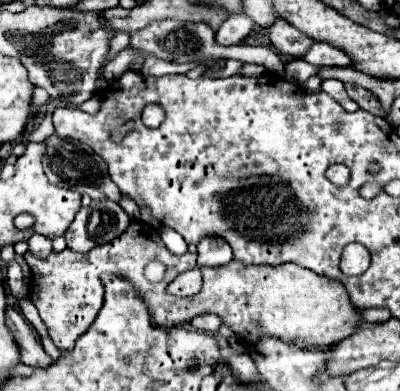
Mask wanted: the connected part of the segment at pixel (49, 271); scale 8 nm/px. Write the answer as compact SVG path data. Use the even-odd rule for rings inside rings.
M134 220L134 222L130 222L130 228L126 228L126 232L122 236L118 236L118 240L112 240L110 244L102 244L86 254L78 254L78 252L66 248L60 254L52 252L48 256L48 260L38 260L28 252L26 262L32 270L32 282L30 282L30 286L34 286L32 302L38 308L40 318L46 324L48 334L54 340L54 344L58 346L58 350L66 352L66 350L74 348L76 340L88 330L96 318L96 312L102 302L102 294L96 294L94 290L96 290L96 286L100 285L102 272L114 272L114 274L124 276L128 282L132 282L132 286L136 290L166 290L166 286L180 272L196 268L196 254L190 254L190 252L186 252L182 256L172 254L164 246L160 234L150 224ZM154 260L160 260L166 266L166 278L156 284L148 282L144 276L144 266L148 266ZM90 302L96 302L96 306L94 304L90 306Z

